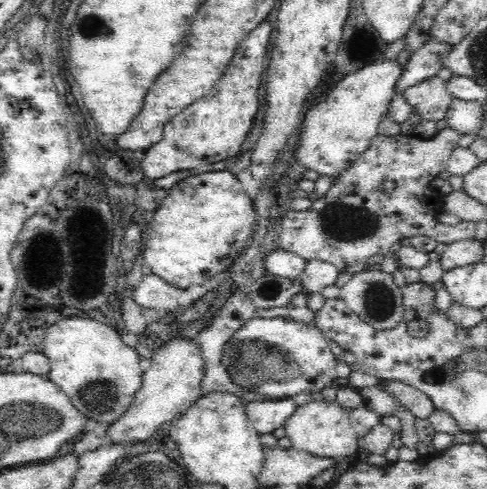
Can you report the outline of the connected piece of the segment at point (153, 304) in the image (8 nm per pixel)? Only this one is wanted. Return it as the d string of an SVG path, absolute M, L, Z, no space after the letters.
M147 274L134 289L133 297L142 308L170 313L178 309L177 299L182 293L182 289L167 285L167 282L161 281L157 275Z

